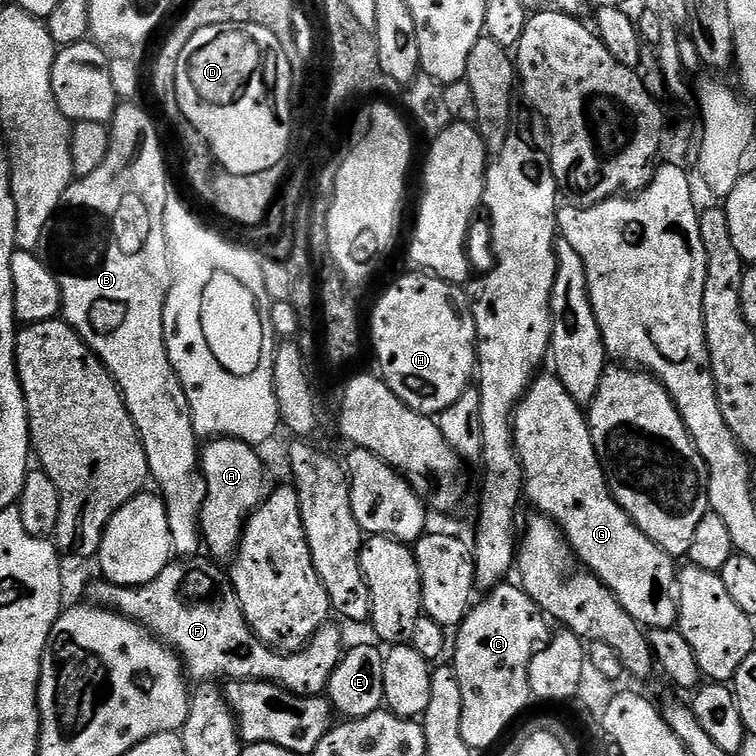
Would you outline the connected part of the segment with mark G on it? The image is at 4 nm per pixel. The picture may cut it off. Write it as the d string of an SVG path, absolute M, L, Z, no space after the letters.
M554 374L537 375L528 392L516 407L514 427L516 449L524 467L524 496L536 507L535 511L547 514L560 525L560 531L572 545L579 563L601 580L618 598L618 602L645 629L676 628L678 624L678 568L673 557L664 552L636 523L620 509L620 503L612 496L604 467L594 450L592 431L588 428L585 409L562 386Z

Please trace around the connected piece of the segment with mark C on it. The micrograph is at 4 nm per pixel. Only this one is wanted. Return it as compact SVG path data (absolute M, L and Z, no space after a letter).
M519 583L497 584L485 596L488 597L481 604L480 601L473 603L468 616L454 632L456 636L454 671L458 678L458 686L462 690L462 739L466 741L466 746L470 746L473 750L488 748L504 731L507 733L513 727L512 719L527 706L528 700L533 699L530 686L532 656L538 651L538 645L544 646L550 639L549 617L545 616L534 602L534 598L530 598L530 594L526 594Z

